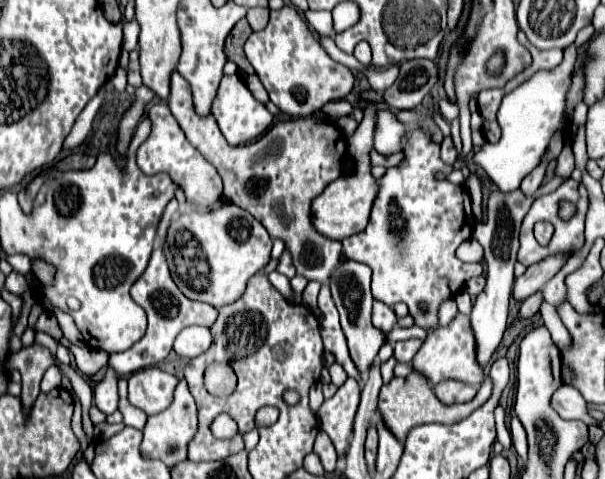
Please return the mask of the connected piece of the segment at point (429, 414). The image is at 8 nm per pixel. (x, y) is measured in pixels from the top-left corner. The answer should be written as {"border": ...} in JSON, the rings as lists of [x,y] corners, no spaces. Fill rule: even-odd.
{"border":[[[412,372],[406,378],[392,378],[392,382],[388,382],[388,384],[382,386],[382,390],[380,390],[380,402],[378,402],[378,412],[384,418],[384,422],[388,422],[388,428],[396,434],[396,438],[402,438],[402,442],[404,442],[404,438],[408,436],[408,430],[412,430],[414,426],[430,424],[430,422],[456,424],[456,422],[464,420],[466,416],[470,416],[478,406],[482,406],[490,398],[490,392],[492,392],[492,382],[486,378],[484,384],[482,384],[482,388],[474,396],[474,400],[464,402],[464,404],[446,406],[446,404],[442,404],[436,398],[436,394],[432,390],[432,384],[422,374]]]}

